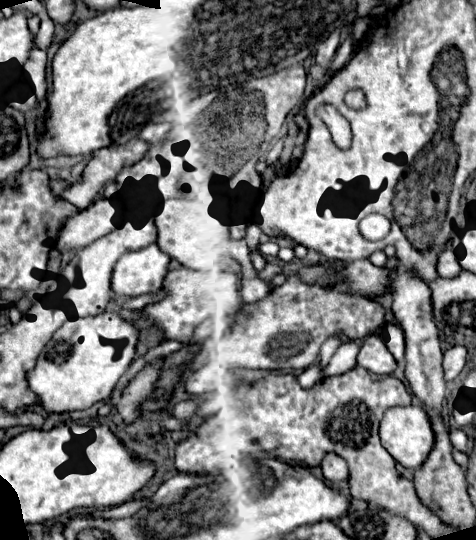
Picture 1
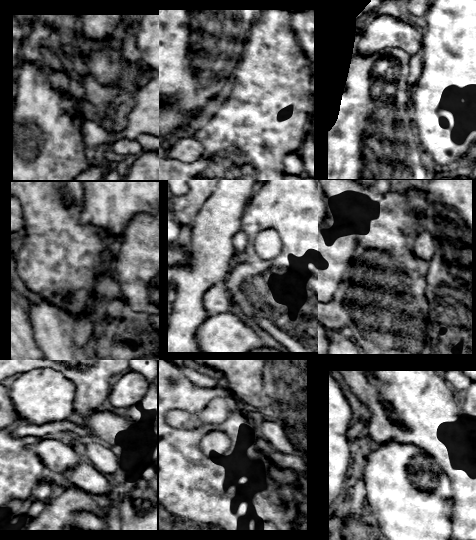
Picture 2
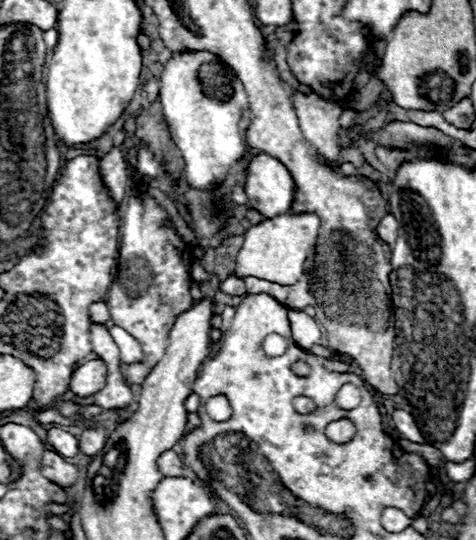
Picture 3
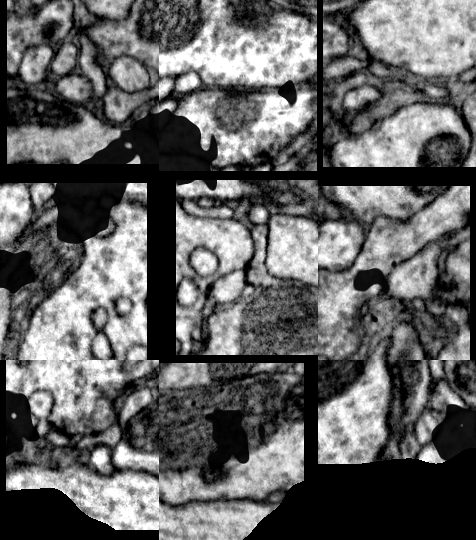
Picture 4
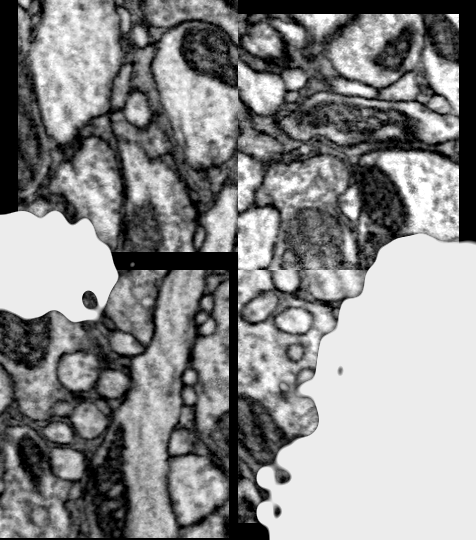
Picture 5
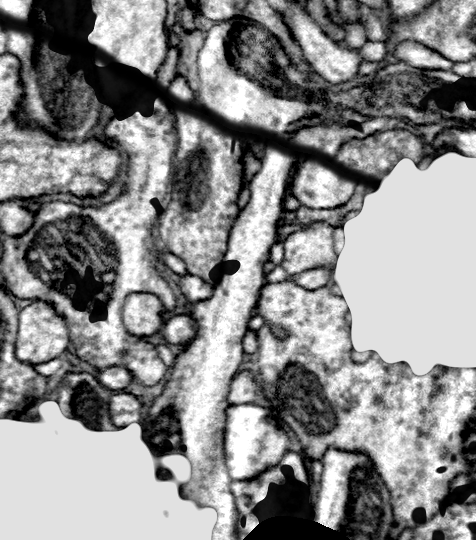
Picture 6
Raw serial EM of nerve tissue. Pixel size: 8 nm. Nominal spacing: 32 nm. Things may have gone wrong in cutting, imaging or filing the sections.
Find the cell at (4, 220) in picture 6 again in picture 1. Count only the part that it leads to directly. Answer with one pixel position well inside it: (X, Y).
(333, 468)

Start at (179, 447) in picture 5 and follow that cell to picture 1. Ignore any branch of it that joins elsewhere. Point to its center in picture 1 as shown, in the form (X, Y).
(448, 265)

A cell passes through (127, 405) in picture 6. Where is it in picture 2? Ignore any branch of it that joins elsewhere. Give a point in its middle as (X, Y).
(91, 480)

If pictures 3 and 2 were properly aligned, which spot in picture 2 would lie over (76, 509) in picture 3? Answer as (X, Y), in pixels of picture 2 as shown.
(115, 524)

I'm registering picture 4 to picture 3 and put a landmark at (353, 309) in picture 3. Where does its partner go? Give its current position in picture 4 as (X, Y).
(254, 335)

